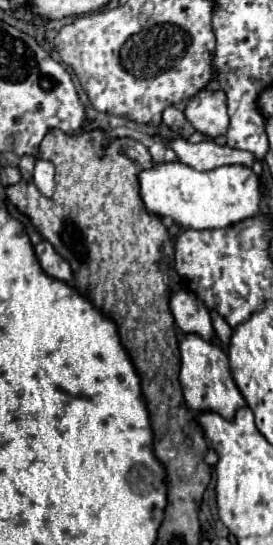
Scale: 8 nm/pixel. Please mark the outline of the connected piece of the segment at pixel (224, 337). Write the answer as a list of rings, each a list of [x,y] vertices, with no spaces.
[[[212,311],[210,315],[212,315],[212,325],[214,325],[214,329],[216,329],[218,339],[220,339],[224,345],[228,345],[228,343],[230,343],[230,335],[232,335],[230,325],[228,325],[228,323],[224,321],[224,317],[220,317],[216,311]]]

